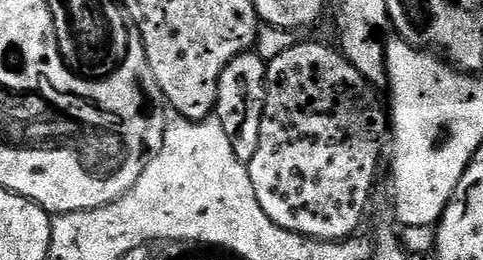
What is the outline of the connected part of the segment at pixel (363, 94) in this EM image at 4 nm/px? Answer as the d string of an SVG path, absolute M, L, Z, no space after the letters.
M306 41L303 45L291 44L276 59L266 66L266 102L260 119L260 147L256 147L256 155L248 162L252 175L252 188L256 190L256 200L264 207L264 215L276 223L276 227L284 227L284 231L292 231L296 235L311 237L317 241L344 241L347 237L355 236L366 217L366 208L370 205L370 192L374 189L374 176L378 173L378 160L384 157L384 141L388 133L388 113L382 105L369 93L368 83L352 67L352 63L337 48L329 49L326 45L317 45L314 41Z

